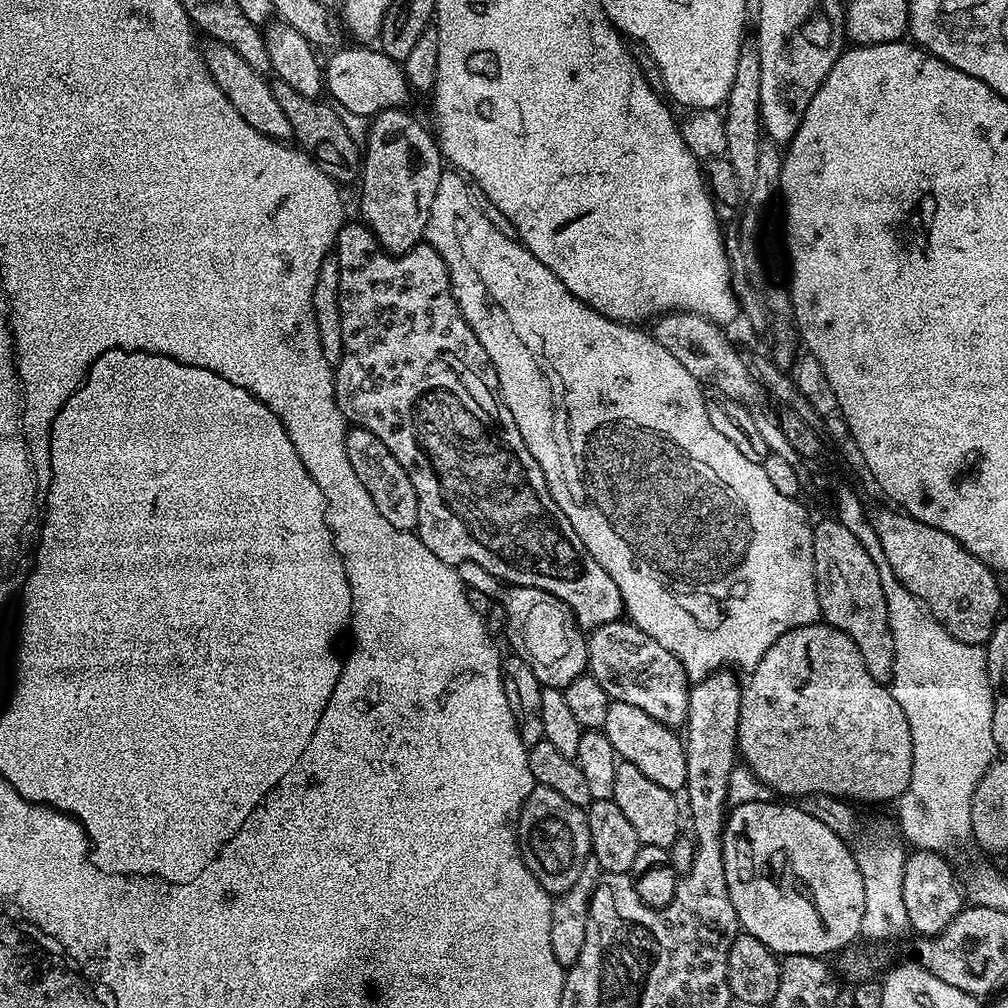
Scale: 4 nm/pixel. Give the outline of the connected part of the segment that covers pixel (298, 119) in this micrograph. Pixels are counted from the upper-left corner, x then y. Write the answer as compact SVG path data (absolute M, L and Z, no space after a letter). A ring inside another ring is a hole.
M279 82L272 84L272 93L278 106L282 106L282 114L286 114L290 122L295 143L307 152L337 185L345 186L344 184L350 183L351 180L353 183L362 171L362 148L346 130L343 115L331 103L320 104L319 99L306 98L298 94L298 90Z

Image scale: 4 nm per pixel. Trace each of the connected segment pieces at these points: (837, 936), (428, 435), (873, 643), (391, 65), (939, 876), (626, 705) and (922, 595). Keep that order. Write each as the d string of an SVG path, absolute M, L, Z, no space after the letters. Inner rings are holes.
M759 798L749 804L735 805L726 816L726 886L740 927L781 957L806 954L824 958L829 955L827 952L839 953L860 936L862 910L866 910L866 890L852 849L819 815L795 808L792 802L768 802Z
M363 222L345 223L341 228L334 245L334 257L338 266L338 286L340 287L340 312L341 312L341 346L343 352L339 363L335 365L336 401L340 407L340 413L349 425L370 430L370 434L378 434L386 445L386 450L398 458L398 462L410 474L410 482L414 482L414 490L418 494L418 522L414 529L420 541L442 562L453 566L462 562L474 562L480 567L481 573L497 576L505 580L505 585L519 586L522 588L537 588L543 592L554 594L572 611L577 624L581 629L591 630L621 619L625 615L622 594L618 594L618 586L614 586L614 578L594 562L594 558L582 546L578 534L574 534L574 526L562 514L558 502L550 494L546 486L546 478L534 462L534 454L526 450L526 442L522 442L522 434L518 434L518 426L514 426L514 418L510 410L500 397L500 383L498 374L486 354L482 350L482 342L470 330L470 326L460 313L458 302L452 297L452 283L446 270L446 262L442 262L442 254L434 250L426 242L421 242L409 252L403 252L401 256L392 256L381 248L376 236L367 224Z
M837 518L815 521L812 553L823 623L842 630L842 634L850 637L854 646L858 646L858 654L862 654L862 662L866 662L866 670L870 670L870 678L887 685L892 679L895 662L894 639L891 637L881 579L873 559Z
M372 46L346 47L333 51L333 56L326 60L324 68L327 95L332 95L331 99L344 112L371 118L387 108L398 108L409 103L408 79L405 78L403 67L397 61Z
M922 850L909 851L904 857L902 870L902 898L906 902L906 918L911 931L921 932L921 937L936 936L953 920L962 907L962 888L956 885L956 876L945 857L939 852Z
M611 701L606 710L606 722L603 731L610 738L610 746L614 746L617 757L625 764L638 766L650 782L658 782L673 794L679 793L686 782L686 754L684 740L671 732L668 724L658 722L646 714L646 710L638 710L630 702Z
M869 507L867 516L898 582L906 586L912 597L920 601L951 636L958 638L958 642L987 645L996 629L996 621L1002 616L997 573L974 558L974 554L950 538L950 534L926 526L926 522L918 522L903 511L888 508Z

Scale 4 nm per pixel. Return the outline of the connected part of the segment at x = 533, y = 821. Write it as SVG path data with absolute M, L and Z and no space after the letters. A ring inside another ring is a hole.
M533 787L520 811L516 835L525 866L550 894L570 890L582 866L590 859L592 843L587 811L574 806L574 802L566 802L562 794L549 788Z

